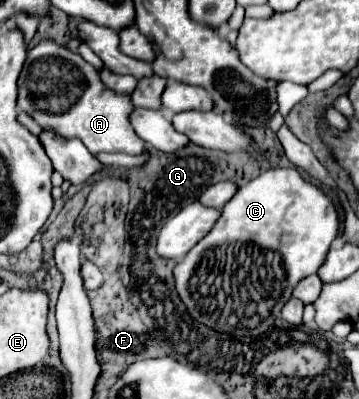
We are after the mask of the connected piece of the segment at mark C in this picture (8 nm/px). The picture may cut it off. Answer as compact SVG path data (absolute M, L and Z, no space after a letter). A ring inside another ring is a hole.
M271 168L239 188L233 200L225 204L213 230L175 266L175 288L181 300L187 302L191 310L189 314L201 324L219 332L233 332L235 336L259 336L271 328L273 318L279 316L297 282L315 274L323 266L337 232L339 214L329 194L325 194L311 180L305 180L297 168Z

